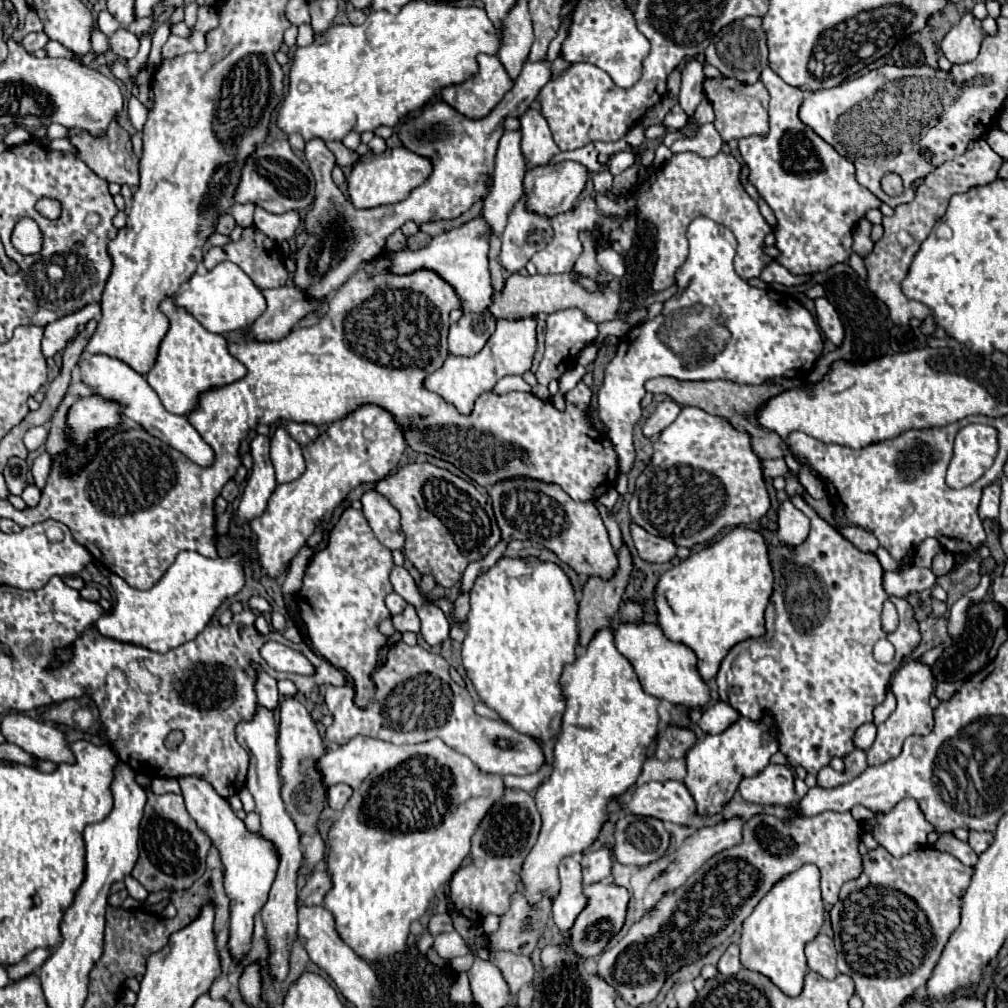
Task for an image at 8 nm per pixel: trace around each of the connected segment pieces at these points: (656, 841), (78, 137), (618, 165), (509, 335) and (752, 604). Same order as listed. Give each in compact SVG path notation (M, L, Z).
M622 816L616 824L616 860L620 864L648 866L662 858L670 846L670 834L662 820L646 816Z
M116 120L110 122L104 136L92 136L90 132L82 130L72 136L72 144L76 146L76 154L82 158L82 162L86 162L92 168L92 172L96 172L100 178L116 184L138 186L138 156L132 150L130 134Z
M626 150L626 152L618 152L618 154L614 154L614 156L610 158L608 168L610 168L612 174L622 174L626 168L630 168L630 166L634 164L634 160L636 160L634 152L630 152L630 150Z
M534 318L520 320L500 320L496 324L496 332L490 336L486 346L470 358L464 356L448 356L436 372L426 376L426 390L442 396L448 404L452 404L460 414L468 416L474 408L474 402L480 394L490 392L494 384L510 374L524 374L532 366L532 356L536 350L536 322Z
M738 526L660 576L654 588L658 624L666 638L692 648L702 680L710 682L734 644L766 634L764 610L772 584L774 576L764 538L750 528Z

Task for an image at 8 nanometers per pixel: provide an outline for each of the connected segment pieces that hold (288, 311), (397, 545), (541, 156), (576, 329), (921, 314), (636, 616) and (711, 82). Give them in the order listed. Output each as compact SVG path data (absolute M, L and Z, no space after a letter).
M294 284L262 290L268 308L248 326L246 336L258 342L282 340L310 312L316 312L324 298L310 298Z
M374 490L364 492L362 512L374 532L374 536L390 550L402 550L404 534L400 528L400 514L394 506Z
M526 110L520 118L522 126L522 154L532 166L550 164L552 156L558 154L558 146L552 138L546 118L538 110Z
M568 308L568 310L558 310L558 312L552 312L548 318L546 318L546 354L542 358L542 368L538 368L536 372L536 378L538 378L538 384L544 384L548 386L552 380L560 380L562 374L566 370L570 370L570 366L574 366L574 356L578 356L578 352L592 344L598 336L598 324L588 320L588 316L582 312L582 310L576 310L576 308Z
M980 138L974 142L972 150L966 150L964 154L956 156L954 160L948 160L942 166L934 168L924 178L924 182L918 186L916 198L912 202L896 206L894 216L882 218L884 236L874 244L874 250L866 256L864 262L868 268L868 286L874 292L874 296L888 306L890 316L894 318L894 324L908 324L910 318L924 320L930 314L930 310L926 310L926 306L922 306L920 302L908 300L902 294L900 282L906 278L910 262L912 262L914 254L918 252L920 244L928 238L932 226L936 224L936 220L940 220L944 216L950 196L962 194L974 186L984 186L984 184L994 182L1002 162L1004 160L998 158L998 154L994 154L994 150L990 150L990 146Z
M626 602L620 606L620 622L642 622L642 608L634 602Z
M718 76L718 78L704 78L702 88L714 108L714 114L716 114L714 126L720 132L724 142L742 140L742 138L754 136L754 134L758 134L758 136L768 134L768 100L770 100L770 96L766 94L766 88L760 80L754 84L742 84L736 78Z

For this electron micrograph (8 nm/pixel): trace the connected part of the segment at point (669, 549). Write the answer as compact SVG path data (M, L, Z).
M632 524L632 538L640 558L646 562L668 562L676 556L676 546L670 540L652 536L638 524Z

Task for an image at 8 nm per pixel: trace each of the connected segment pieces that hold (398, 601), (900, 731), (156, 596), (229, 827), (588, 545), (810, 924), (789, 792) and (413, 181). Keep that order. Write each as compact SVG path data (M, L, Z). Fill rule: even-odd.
M392 592L392 594L386 596L386 606L392 614L400 614L406 608L406 600L402 596L398 596L396 592Z
M920 658L908 660L898 668L898 672L892 678L892 686L890 686L898 706L890 714L890 718L884 724L878 726L878 736L876 736L874 744L870 746L870 750L866 750L868 766L878 766L878 764L884 764L888 758L896 758L908 736L912 736L912 734L930 734L930 730L934 726L932 708L928 704L928 698L934 692L932 682L934 682L932 670L930 670L928 664L920 662Z
M180 552L176 562L150 590L136 590L120 576L110 574L116 606L96 622L96 628L114 640L152 646L154 652L168 652L170 648L194 640L206 628L220 604L236 596L244 582L244 552L236 552L228 558L206 558L198 552Z
M178 778L182 796L186 800L186 808L190 816L196 820L198 828L210 836L212 844L218 848L222 864L224 864L224 888L230 898L230 938L228 950L236 964L244 960L252 946L252 930L254 930L254 916L266 904L270 886L276 878L278 870L278 852L276 846L264 838L262 834L250 832L246 824L232 812L228 802L218 796L218 792L200 778Z
M532 478L500 480L494 486L488 486L488 494L494 504L496 522L502 530L502 546L508 544L510 540L530 540L532 544L552 550L564 564L568 564L570 568L574 568L578 574L584 574L584 576L598 574L602 578L610 578L610 574L614 574L614 570L618 568L616 552L608 540L606 526L594 506L594 502L576 502L558 484L552 484L552 482L546 484L546 482L532 480Z
M804 864L778 880L746 918L740 938L740 962L772 980L786 996L798 996L806 976L804 946L812 942L824 924L824 900L820 894L820 870Z
M768 764L760 774L748 776L740 782L738 794L748 802L758 802L760 806L794 802L794 776L786 766Z
M404 146L386 150L382 154L370 154L366 158L360 158L352 174L348 176L348 194L354 208L376 208L386 204L402 202L416 186L420 186L430 176L430 160L418 158L418 154L410 154Z

